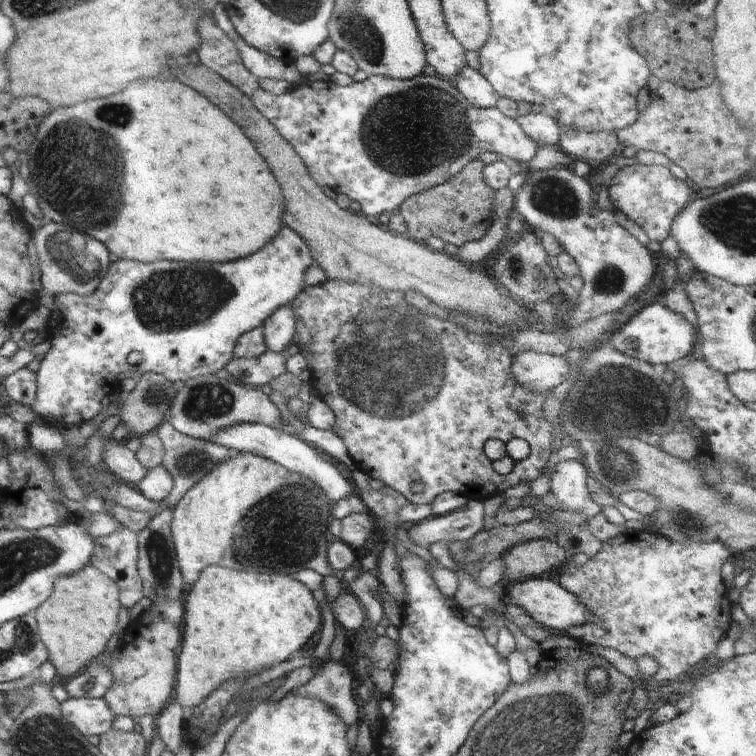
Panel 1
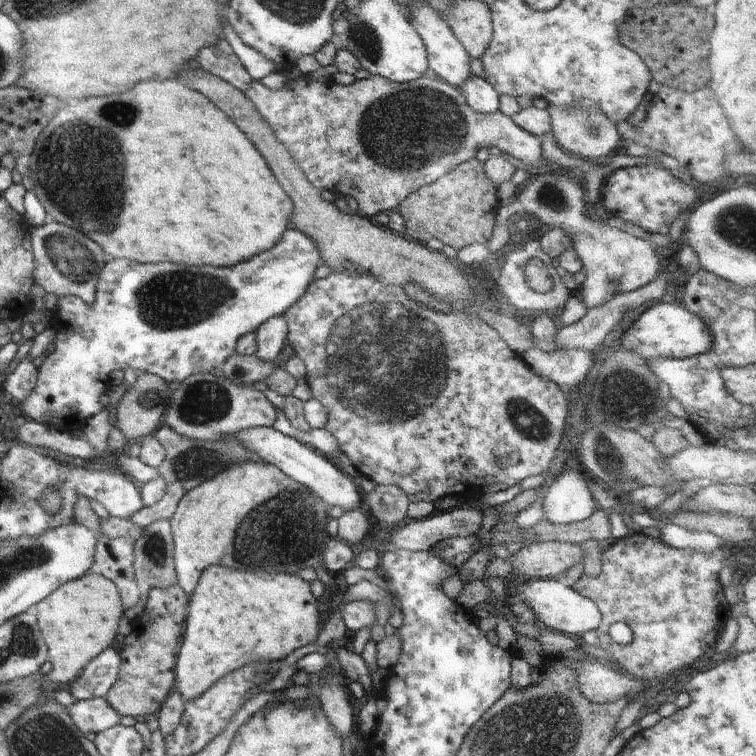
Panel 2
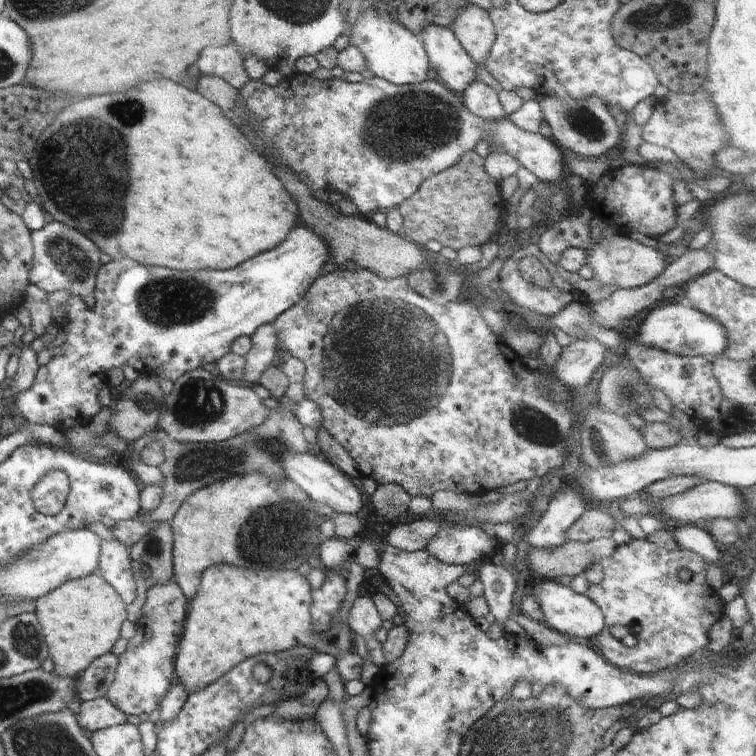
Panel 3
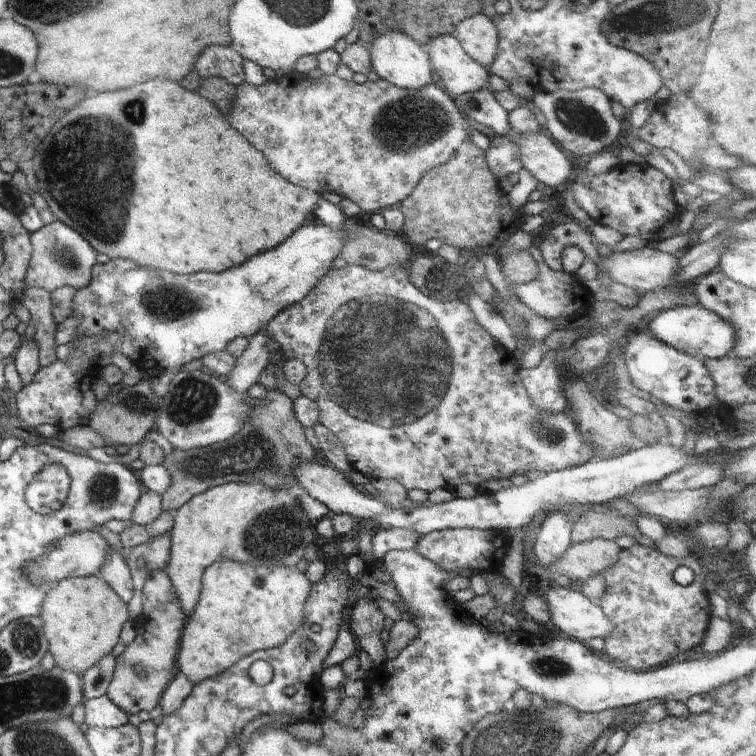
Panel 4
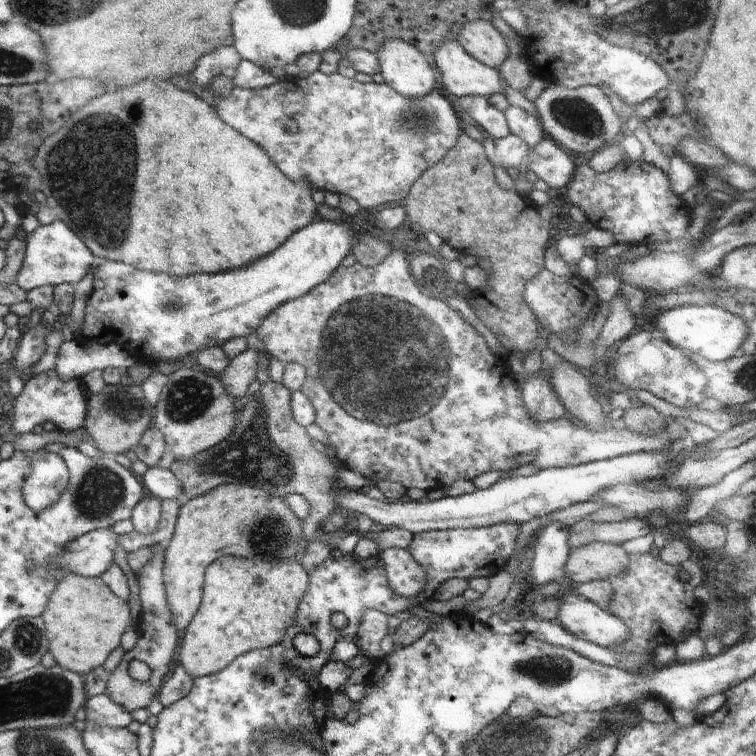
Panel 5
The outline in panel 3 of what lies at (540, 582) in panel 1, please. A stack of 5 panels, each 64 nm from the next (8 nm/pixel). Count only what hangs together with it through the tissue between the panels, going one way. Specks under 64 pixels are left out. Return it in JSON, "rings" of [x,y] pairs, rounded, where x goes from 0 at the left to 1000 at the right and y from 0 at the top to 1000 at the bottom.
{"rings":[[[720,767],[704,776],[701,786],[712,794],[721,827],[731,831],[735,836],[754,839],[759,844],[786,844],[788,839],[800,835],[798,828],[798,811],[774,786],[767,786],[747,775],[739,767]]]}

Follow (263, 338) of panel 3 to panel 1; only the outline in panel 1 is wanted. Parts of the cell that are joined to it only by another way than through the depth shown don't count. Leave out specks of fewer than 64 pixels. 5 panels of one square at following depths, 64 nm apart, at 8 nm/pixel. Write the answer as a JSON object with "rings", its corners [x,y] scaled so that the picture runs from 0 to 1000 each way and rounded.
{"rings":[[[386,399],[360,413],[349,425],[347,439],[354,464],[372,467],[381,458],[388,458],[392,447],[392,418]]]}

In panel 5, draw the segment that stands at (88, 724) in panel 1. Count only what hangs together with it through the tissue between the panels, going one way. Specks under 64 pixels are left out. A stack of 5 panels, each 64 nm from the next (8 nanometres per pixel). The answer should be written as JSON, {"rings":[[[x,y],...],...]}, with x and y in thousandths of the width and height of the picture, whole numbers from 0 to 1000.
{"rings":[[[138,915],[130,921],[115,922],[112,929],[114,954],[144,960],[146,963],[169,962],[176,950],[161,934],[146,926]]]}

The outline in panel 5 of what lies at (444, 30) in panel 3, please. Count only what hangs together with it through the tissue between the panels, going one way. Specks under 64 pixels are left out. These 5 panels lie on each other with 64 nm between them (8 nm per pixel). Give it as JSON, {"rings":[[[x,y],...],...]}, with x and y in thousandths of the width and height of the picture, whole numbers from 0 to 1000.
{"rings":[[[604,53],[585,56],[571,74],[571,82],[577,85],[582,98],[586,98],[585,115],[597,126],[606,128],[651,127],[651,124],[667,123],[667,106],[659,93],[638,85],[624,77]]]}

